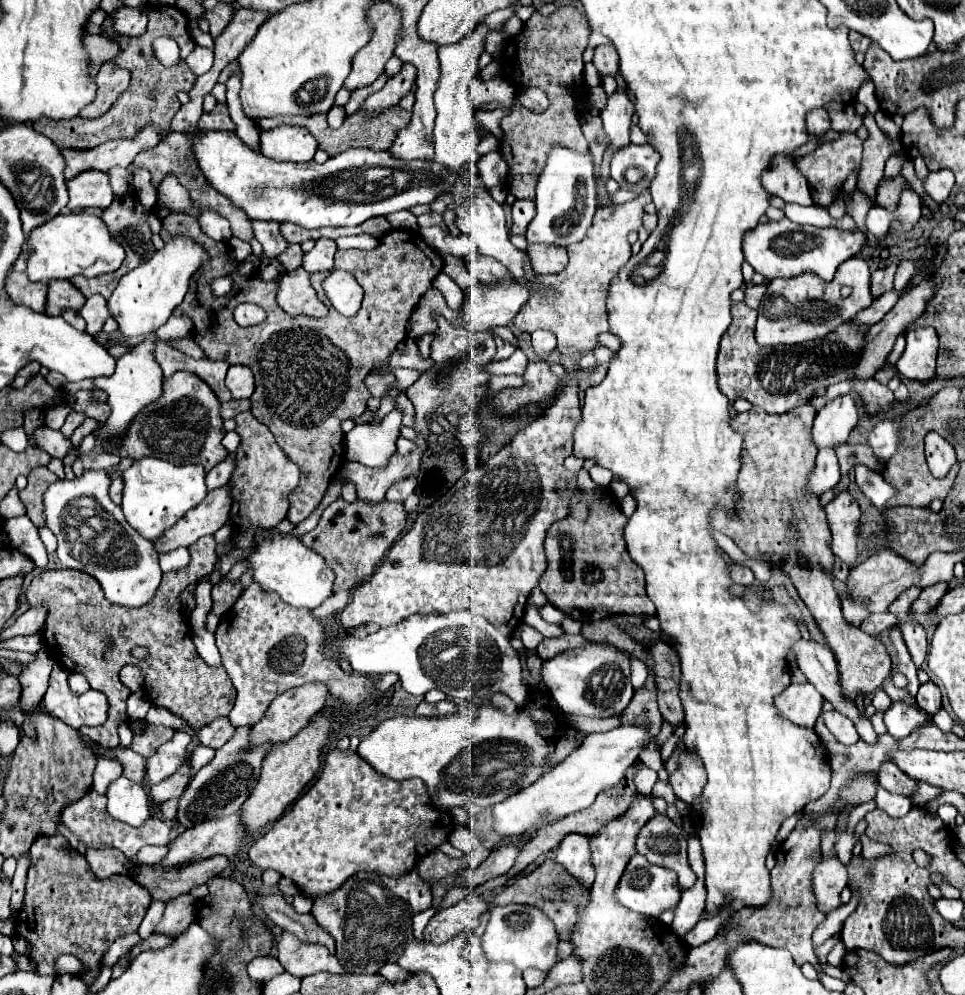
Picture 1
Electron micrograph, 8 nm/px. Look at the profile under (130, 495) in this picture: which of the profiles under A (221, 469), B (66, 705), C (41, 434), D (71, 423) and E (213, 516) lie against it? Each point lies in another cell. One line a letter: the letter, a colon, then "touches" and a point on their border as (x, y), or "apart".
A: touches (205, 483)
B: apart
C: apart
D: apart
E: touches (179, 519)

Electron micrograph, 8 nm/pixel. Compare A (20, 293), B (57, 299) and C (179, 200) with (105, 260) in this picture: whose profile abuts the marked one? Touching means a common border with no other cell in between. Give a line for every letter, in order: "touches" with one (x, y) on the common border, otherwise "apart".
A: touches (32, 280)
B: touches (58, 279)
C: apart

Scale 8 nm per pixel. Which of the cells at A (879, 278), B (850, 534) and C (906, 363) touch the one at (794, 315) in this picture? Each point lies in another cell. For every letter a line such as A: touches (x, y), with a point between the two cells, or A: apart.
A: touches (869, 287)
B: apart
C: apart

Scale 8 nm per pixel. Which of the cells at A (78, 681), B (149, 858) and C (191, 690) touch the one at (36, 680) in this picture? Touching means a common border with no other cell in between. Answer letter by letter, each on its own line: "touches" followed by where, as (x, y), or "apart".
A: apart
B: apart
C: touches (50, 655)

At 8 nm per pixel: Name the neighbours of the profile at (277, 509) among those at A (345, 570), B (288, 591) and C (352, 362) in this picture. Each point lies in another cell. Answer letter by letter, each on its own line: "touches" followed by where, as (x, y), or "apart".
A: apart
B: touches (251, 528)
C: touches (284, 455)

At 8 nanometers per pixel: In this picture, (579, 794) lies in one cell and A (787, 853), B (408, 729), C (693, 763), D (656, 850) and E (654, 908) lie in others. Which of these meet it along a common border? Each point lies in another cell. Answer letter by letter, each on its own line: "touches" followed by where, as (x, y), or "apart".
A: apart
B: touches (522, 787)
C: apart
D: apart
E: apart

